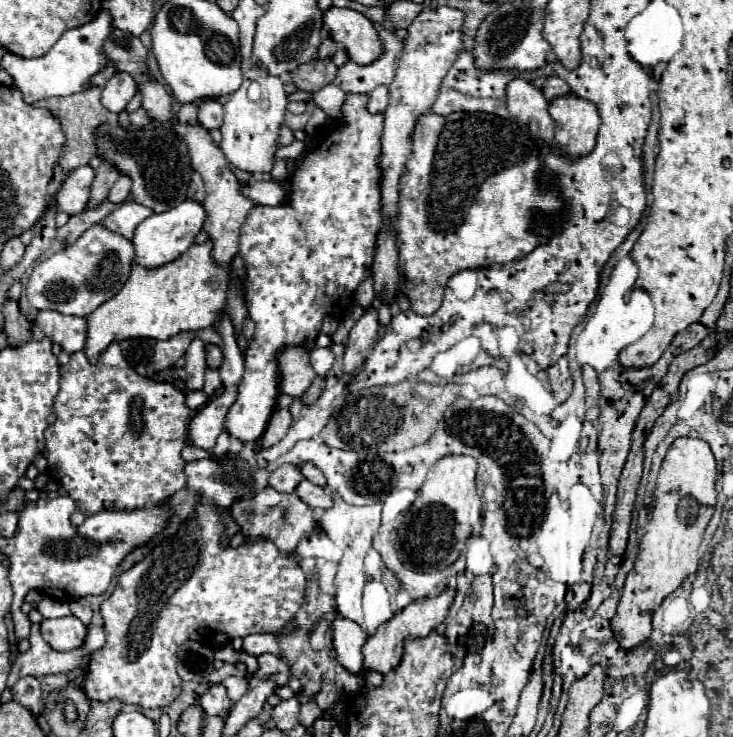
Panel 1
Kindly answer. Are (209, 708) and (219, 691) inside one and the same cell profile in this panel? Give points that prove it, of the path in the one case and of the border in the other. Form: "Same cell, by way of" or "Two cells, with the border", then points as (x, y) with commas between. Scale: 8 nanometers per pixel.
Same cell, by way of (215, 705)

